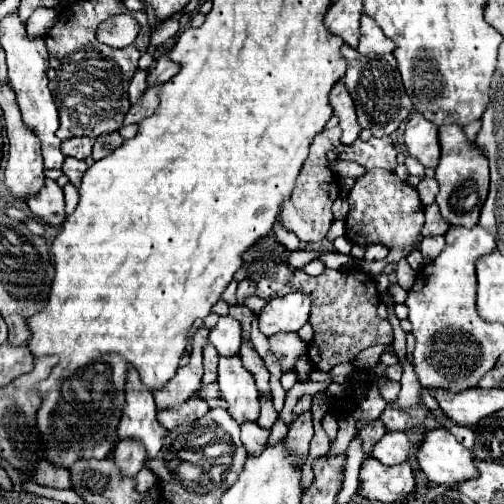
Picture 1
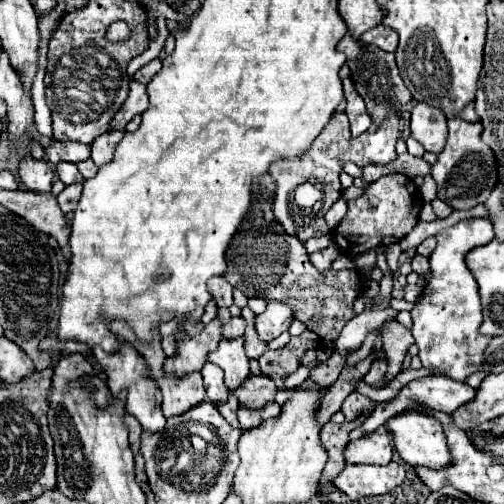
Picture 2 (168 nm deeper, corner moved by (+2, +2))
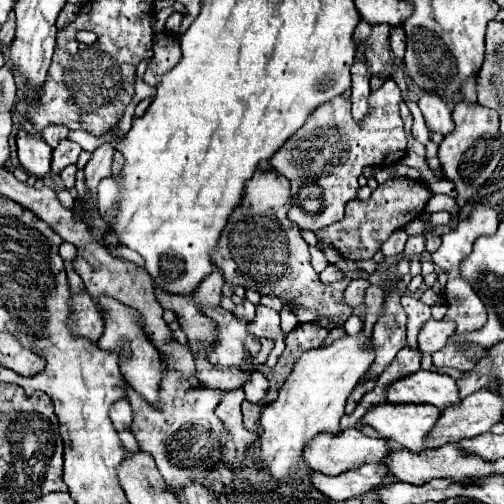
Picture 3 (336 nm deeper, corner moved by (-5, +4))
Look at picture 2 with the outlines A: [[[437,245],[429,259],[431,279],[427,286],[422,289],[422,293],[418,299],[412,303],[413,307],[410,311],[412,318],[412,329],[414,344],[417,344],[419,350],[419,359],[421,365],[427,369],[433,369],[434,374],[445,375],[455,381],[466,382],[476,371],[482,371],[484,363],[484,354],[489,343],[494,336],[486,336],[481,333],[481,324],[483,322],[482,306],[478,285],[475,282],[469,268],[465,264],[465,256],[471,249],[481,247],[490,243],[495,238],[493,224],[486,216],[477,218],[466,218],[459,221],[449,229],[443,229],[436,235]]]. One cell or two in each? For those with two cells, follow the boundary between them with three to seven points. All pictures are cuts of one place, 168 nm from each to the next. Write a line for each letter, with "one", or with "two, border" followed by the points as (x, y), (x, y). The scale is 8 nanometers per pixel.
A: one

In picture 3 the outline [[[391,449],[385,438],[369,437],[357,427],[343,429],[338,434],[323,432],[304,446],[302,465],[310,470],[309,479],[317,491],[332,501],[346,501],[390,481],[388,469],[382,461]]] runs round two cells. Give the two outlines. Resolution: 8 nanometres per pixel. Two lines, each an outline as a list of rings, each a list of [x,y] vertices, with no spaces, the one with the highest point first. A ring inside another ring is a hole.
[[[359,428],[343,429],[338,434],[323,432],[311,442],[307,442],[303,450],[303,462],[310,472],[324,473],[330,476],[340,475],[349,469],[355,469],[368,463],[382,463],[392,447],[385,438],[372,438],[365,435]]]
[[[368,463],[336,476],[310,472],[309,479],[322,495],[338,502],[376,490],[390,481],[390,476],[383,463]]]

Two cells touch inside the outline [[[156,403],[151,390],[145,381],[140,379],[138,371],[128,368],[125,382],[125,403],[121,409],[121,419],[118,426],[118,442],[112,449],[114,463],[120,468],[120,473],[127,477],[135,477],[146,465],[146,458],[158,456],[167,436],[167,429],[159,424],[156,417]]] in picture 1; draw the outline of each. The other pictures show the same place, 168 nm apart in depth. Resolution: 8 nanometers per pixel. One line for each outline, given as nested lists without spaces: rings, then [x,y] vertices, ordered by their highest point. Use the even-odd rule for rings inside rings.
[[[129,367],[125,382],[125,403],[117,431],[118,440],[140,439],[148,458],[158,456],[168,432],[159,424],[156,410],[151,390],[140,379],[138,371]]]
[[[128,438],[116,442],[112,449],[114,463],[120,468],[120,473],[127,477],[135,477],[146,465],[147,452],[140,439]]]

